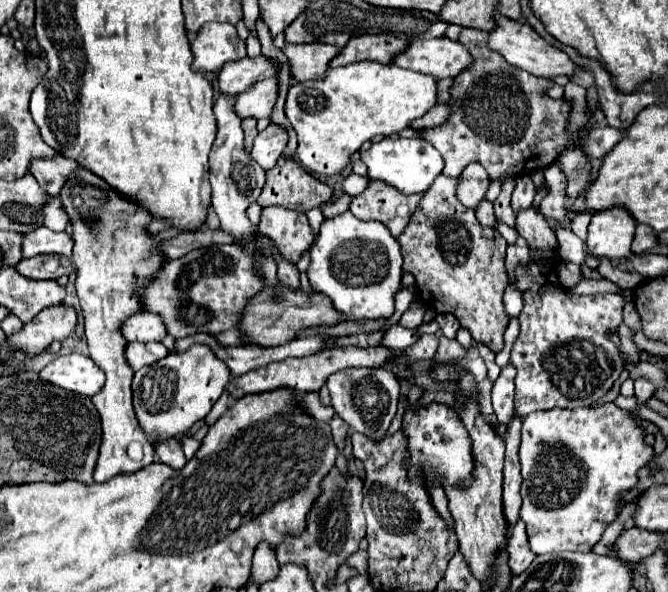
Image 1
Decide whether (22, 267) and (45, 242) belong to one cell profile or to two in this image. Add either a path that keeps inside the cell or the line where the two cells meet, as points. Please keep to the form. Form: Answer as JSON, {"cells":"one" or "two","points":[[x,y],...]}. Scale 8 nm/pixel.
{"cells":"two","points":[[24,258],[35,257],[35,255],[42,254],[55,254],[62,255],[64,258],[71,259]]}

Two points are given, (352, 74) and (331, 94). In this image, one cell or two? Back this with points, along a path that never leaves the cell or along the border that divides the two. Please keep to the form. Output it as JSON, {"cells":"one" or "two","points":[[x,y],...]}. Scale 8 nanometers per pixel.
{"cells":"one","points":[[334,96]]}

